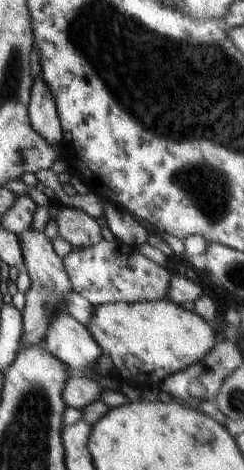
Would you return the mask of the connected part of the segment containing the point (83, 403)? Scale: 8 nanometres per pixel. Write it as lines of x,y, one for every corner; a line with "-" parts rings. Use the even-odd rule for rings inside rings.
76,373
67,380
63,387
63,403
69,408
83,410
85,407
99,401
101,393
105,390
104,385

